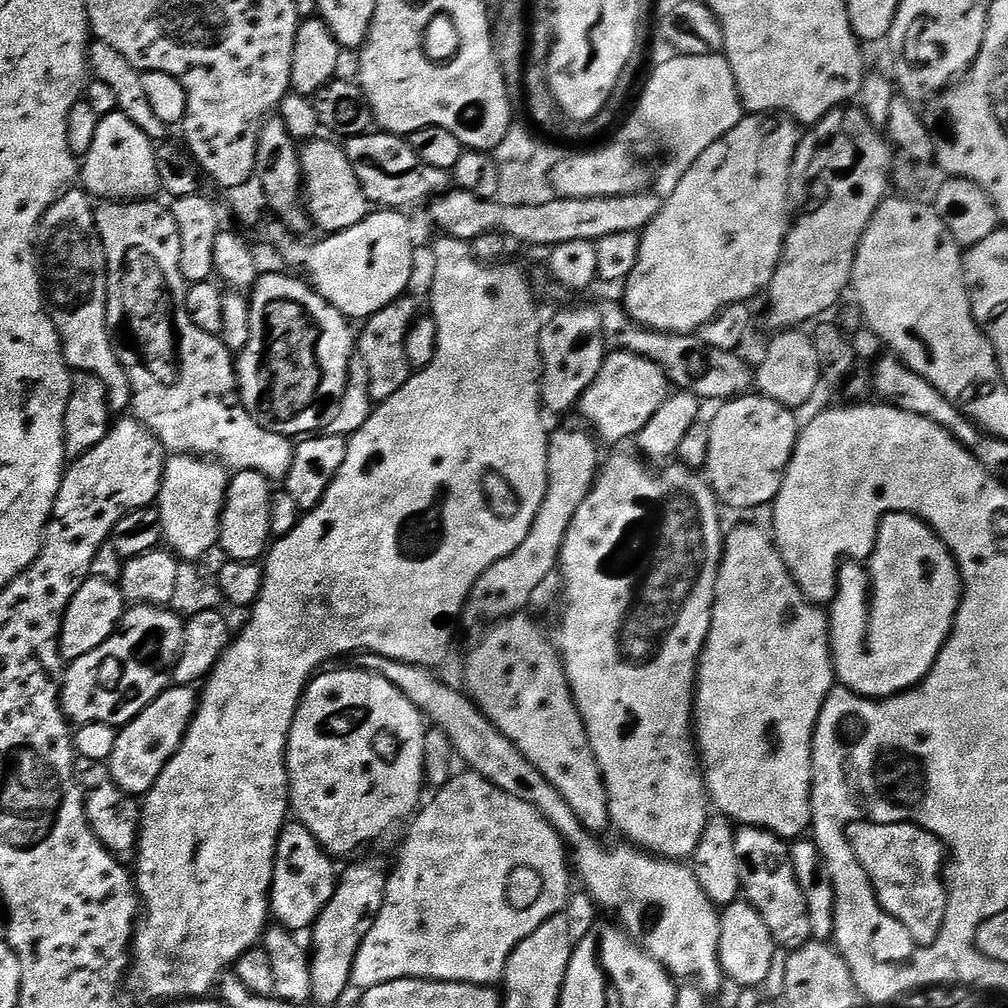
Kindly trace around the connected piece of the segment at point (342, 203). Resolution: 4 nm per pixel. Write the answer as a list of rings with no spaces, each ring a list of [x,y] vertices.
[[[317,138],[305,143],[300,154],[300,173],[304,176],[302,196],[306,201],[306,211],[311,223],[313,225],[316,223],[321,228],[321,233],[331,234],[350,230],[350,226],[358,226],[358,222],[362,222],[370,215],[370,205],[358,182],[358,174],[354,174],[354,166],[350,166],[350,158],[335,139]]]

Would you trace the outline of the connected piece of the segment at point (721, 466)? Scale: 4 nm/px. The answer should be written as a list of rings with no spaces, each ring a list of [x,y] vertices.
[[[759,394],[737,396],[735,400],[721,403],[716,417],[710,420],[710,454],[706,465],[706,476],[716,493],[717,500],[725,509],[760,508],[771,505],[784,481],[784,472],[792,461],[798,435],[797,413],[770,398]]]

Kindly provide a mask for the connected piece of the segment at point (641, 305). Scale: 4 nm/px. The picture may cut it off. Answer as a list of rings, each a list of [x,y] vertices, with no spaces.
[[[758,112],[755,114],[745,115],[743,120],[738,122],[736,126],[728,134],[726,134],[722,138],[718,138],[716,142],[709,149],[706,149],[701,157],[698,158],[696,162],[690,167],[690,170],[687,170],[685,177],[682,178],[682,182],[679,183],[677,188],[675,189],[675,193],[670,196],[668,200],[663,201],[660,206],[660,210],[658,212],[658,218],[654,218],[654,222],[650,222],[644,228],[643,232],[639,233],[640,237],[640,245],[638,246],[638,262],[634,266],[634,270],[630,270],[630,274],[628,275],[628,279],[623,281],[622,289],[624,288],[624,297],[622,297],[622,303],[624,305],[624,309],[630,314],[630,318],[635,324],[640,325],[641,328],[653,328],[654,330],[658,330],[659,332],[682,332],[685,334],[696,334],[699,333],[700,329],[704,327],[704,325],[708,324],[718,313],[722,310],[726,310],[732,304],[742,304],[748,301],[751,301],[751,296],[756,296],[765,291],[768,285],[771,284],[772,279],[774,278],[774,274],[778,270],[778,262],[782,258],[782,254],[784,253],[784,240],[788,236],[788,229],[790,227],[790,200],[788,204],[788,183],[791,180],[794,180],[794,172],[792,176],[792,159],[796,156],[796,147],[800,144],[800,132],[801,129],[798,127],[795,120],[792,119],[791,116],[787,114],[773,114],[770,112]]]

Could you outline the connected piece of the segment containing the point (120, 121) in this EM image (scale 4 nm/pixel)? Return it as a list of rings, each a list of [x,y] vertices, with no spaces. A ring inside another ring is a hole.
[[[118,110],[100,117],[90,150],[82,158],[82,187],[100,202],[135,202],[161,191],[154,141]]]

